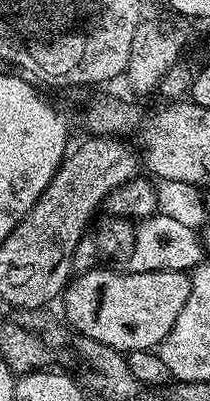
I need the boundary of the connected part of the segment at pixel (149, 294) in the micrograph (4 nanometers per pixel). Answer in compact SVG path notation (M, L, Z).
M87 270L79 275L76 273L61 295L63 314L67 317L68 324L76 330L76 335L99 341L117 351L154 351L165 340L165 336L169 336L169 328L177 324L177 316L181 316L181 308L185 308L185 300L189 300L191 279L181 270L154 270L136 274L115 270Z

